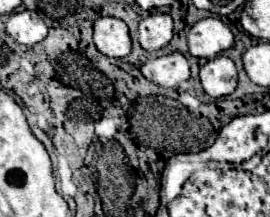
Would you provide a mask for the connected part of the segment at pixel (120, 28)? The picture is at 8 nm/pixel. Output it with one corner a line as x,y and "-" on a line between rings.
100,18
94,22
94,44
110,58
124,58
130,54
132,42
128,26
118,18

